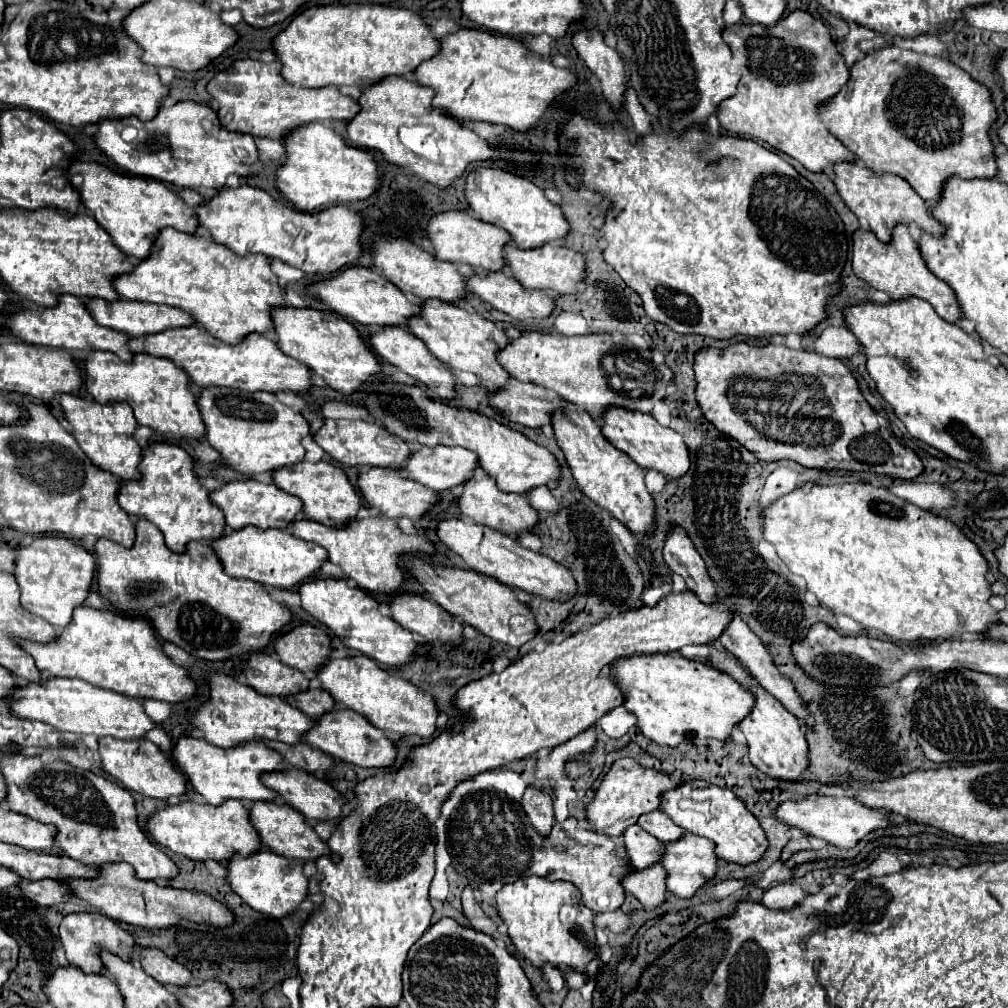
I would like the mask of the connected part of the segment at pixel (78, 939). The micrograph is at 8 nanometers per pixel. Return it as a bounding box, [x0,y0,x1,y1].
[60,913,134,973]

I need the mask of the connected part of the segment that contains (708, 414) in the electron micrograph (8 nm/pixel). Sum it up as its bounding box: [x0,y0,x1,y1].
[694,341,924,479]

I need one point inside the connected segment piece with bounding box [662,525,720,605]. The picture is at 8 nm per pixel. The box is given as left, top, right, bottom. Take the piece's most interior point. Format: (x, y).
(680, 555)

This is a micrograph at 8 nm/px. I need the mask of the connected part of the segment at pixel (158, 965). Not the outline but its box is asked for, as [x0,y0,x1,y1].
[138,947,192,987]

